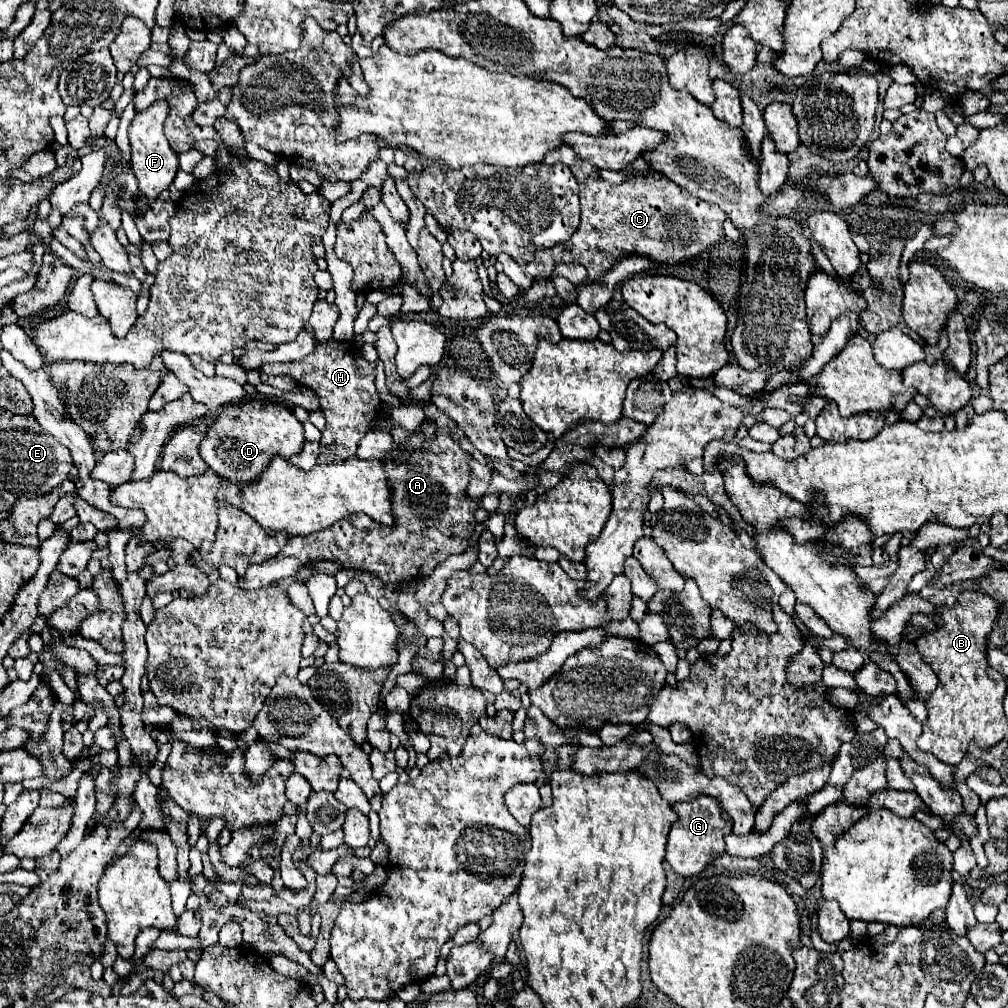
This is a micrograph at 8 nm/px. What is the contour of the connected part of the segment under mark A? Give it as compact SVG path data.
M422 424L416 426L414 434L408 438L406 444L396 444L394 450L396 450L394 458L384 458L380 462L384 462L388 484L392 486L392 512L396 514L396 526L380 526L378 522L372 522L372 518L368 518L366 514L350 514L348 518L342 518L340 522L336 522L336 526L330 526L328 530L290 538L286 547L276 556L268 558L260 566L250 566L246 570L246 576L238 578L236 584L242 590L262 588L286 576L294 576L308 562L330 560L330 562L340 562L344 568L368 570L370 574L376 574L386 586L398 588L398 586L412 584L420 578L426 578L448 556L462 554L468 548L468 540L474 534L474 528L476 528L474 512L478 510L478 502L472 502L472 498L464 498L464 490L472 480L472 470L468 466L468 462L472 460L472 454L462 450L460 442L452 438L448 428L438 428L434 438L426 438L422 432Z

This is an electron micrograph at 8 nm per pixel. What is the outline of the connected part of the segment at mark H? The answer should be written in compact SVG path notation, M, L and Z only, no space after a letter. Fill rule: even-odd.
M328 340L316 346L316 350L304 356L300 362L288 364L266 364L262 366L264 374L286 374L292 376L300 386L310 386L320 396L320 408L326 416L326 430L320 440L320 464L342 462L348 456L356 454L358 442L372 428L374 418L380 414L380 396L374 386L374 364L364 360L356 343ZM322 396L330 406L322 406Z

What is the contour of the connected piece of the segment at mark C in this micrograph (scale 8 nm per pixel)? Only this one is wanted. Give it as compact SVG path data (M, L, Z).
M648 172L644 176L632 176L628 182L624 184L610 184L604 180L586 180L580 184L580 206L582 206L582 222L580 228L572 234L570 240L556 244L554 248L546 248L546 250L538 250L534 252L534 260L520 266L508 254L500 253L497 260L503 265L503 272L516 282L520 288L526 288L532 284L532 280L536 278L548 278L554 270L556 264L564 262L578 262L588 270L588 278L592 282L602 282L602 276L622 258L628 256L642 256L642 258L652 258L652 262L656 262L656 266L680 266L686 260L694 258L696 254L700 254L700 250L704 250L704 246L712 246L716 242L720 242L724 238L724 230L722 230L722 222L726 218L726 214L720 210L720 206L716 204L708 204L692 194L688 194L688 190L684 190L682 186L676 186L676 182L672 182L670 178L666 178L660 172Z

